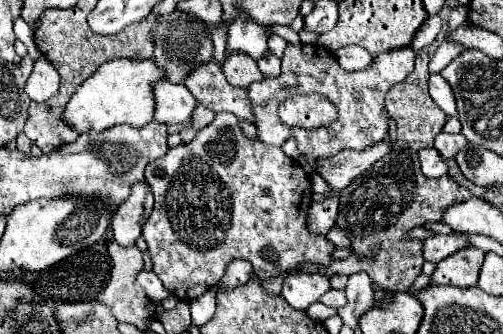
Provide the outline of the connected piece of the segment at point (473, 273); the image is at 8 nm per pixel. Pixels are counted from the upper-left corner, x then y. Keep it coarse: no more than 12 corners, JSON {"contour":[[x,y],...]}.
{"contour":[[463,247],[443,259],[429,285],[477,285],[485,253]]}

